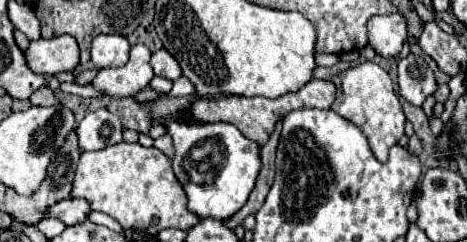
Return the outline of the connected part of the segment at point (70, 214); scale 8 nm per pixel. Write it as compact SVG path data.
M64 199L58 201L54 207L50 207L48 215L62 219L66 225L76 225L86 221L88 211L90 211L90 203L86 199Z

